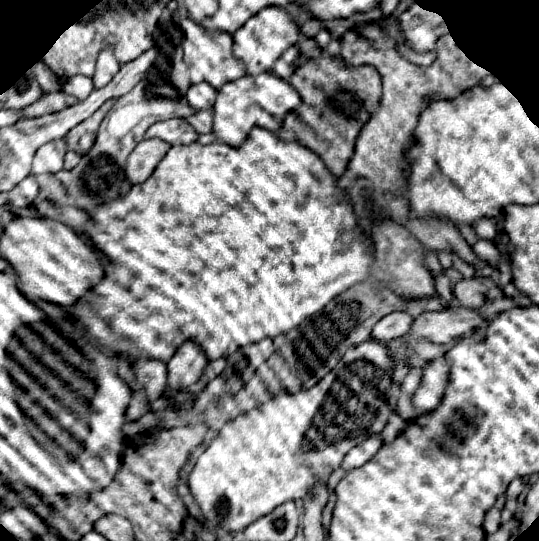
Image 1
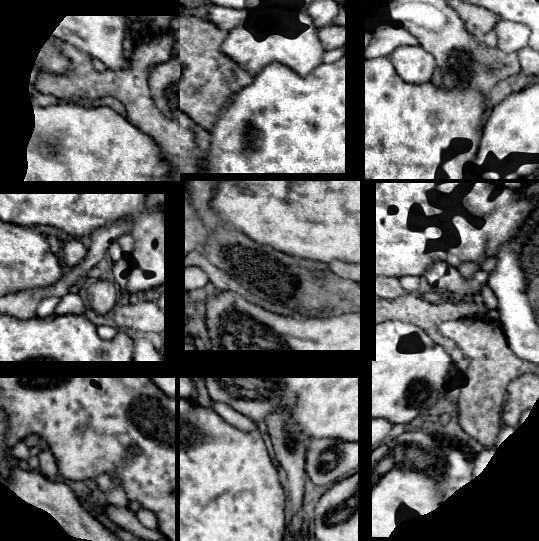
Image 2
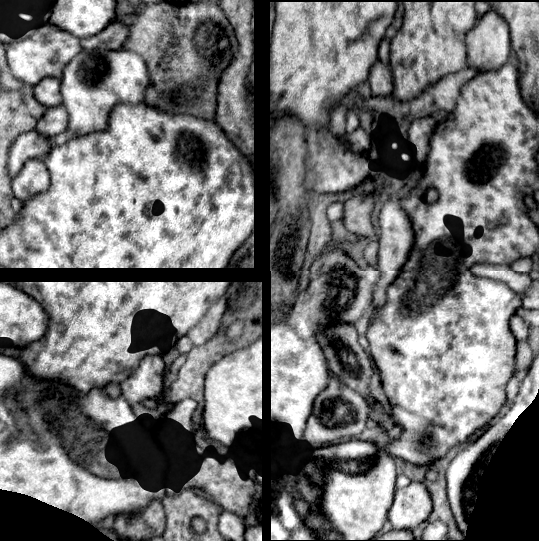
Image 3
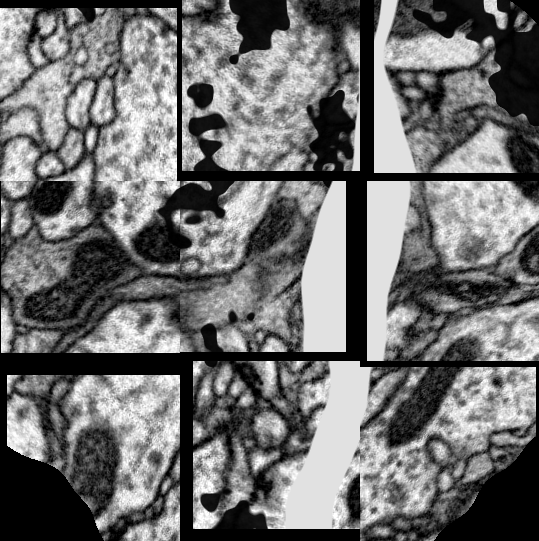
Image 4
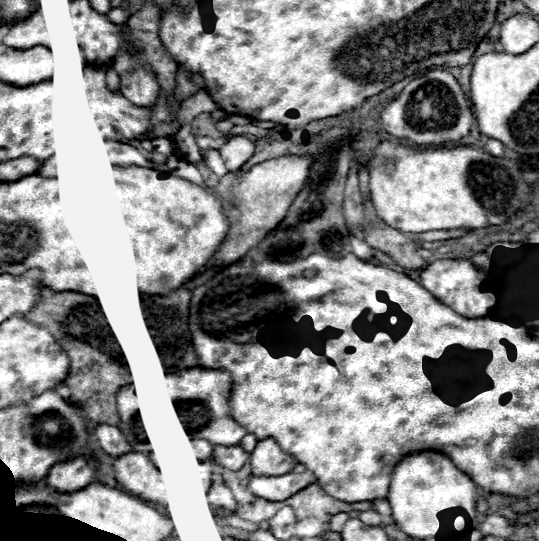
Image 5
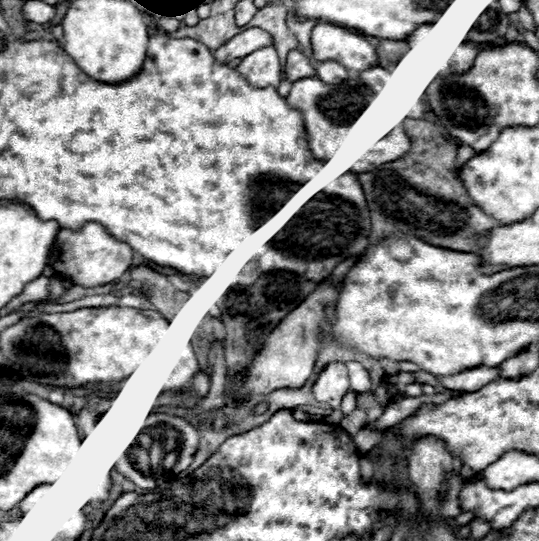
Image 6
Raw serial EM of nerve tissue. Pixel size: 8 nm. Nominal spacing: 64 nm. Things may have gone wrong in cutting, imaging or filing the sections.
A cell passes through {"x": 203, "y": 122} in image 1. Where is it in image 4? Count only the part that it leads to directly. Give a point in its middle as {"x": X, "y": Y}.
{"x": 71, "y": 151}

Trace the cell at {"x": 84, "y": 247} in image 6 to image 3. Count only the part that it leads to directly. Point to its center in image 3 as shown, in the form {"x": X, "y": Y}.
{"x": 146, "y": 384}

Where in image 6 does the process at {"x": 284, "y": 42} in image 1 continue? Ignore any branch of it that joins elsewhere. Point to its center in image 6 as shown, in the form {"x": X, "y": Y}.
{"x": 457, "y": 58}

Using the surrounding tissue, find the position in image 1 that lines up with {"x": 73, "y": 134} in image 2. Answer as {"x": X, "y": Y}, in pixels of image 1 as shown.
{"x": 475, "y": 119}

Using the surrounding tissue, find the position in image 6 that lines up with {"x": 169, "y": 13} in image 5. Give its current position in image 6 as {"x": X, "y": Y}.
{"x": 399, "y": 527}

